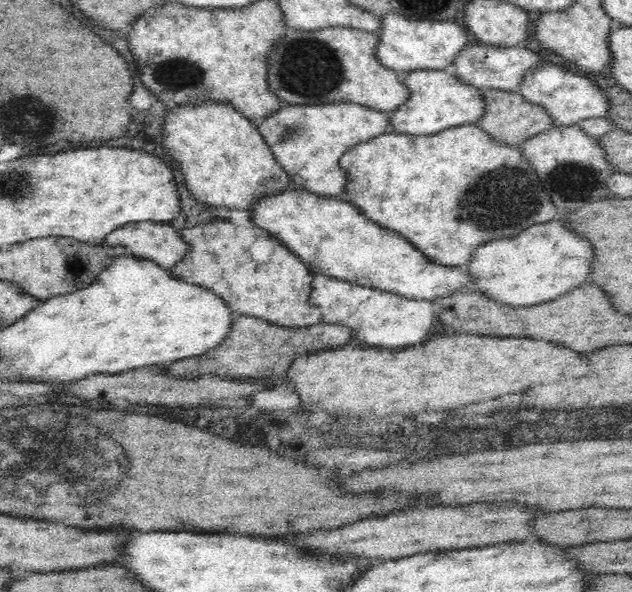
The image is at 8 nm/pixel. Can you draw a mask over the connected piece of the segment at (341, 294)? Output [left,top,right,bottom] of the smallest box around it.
[309,274,434,348]

